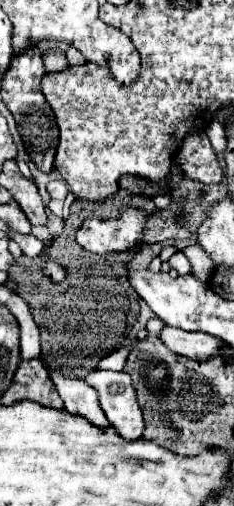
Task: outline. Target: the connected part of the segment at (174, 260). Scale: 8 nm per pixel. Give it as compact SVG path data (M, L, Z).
M175 252L171 258L169 258L169 266L175 268L179 274L189 274L191 272L191 266L189 266L189 260L185 258L183 252Z

